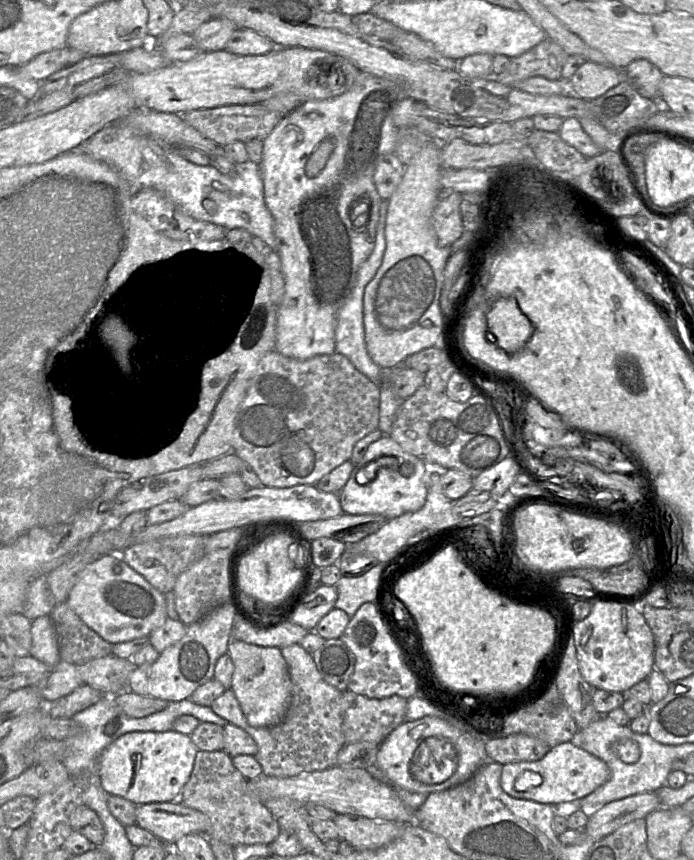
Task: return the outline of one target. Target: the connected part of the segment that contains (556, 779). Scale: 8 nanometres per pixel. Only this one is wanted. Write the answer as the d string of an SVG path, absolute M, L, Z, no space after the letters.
M564 742L552 747L540 760L505 764L502 767L500 785L504 792L517 799L552 805L557 812L579 808L578 801L604 784L610 777L607 764L575 745Z

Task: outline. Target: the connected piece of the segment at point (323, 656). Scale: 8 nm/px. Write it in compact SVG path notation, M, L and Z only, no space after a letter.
M340 638L325 640L312 654L312 658L326 683L341 692L347 690L354 671L355 657Z

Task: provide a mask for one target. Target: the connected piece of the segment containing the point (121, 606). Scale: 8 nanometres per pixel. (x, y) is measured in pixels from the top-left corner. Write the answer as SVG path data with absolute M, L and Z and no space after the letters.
M103 555L89 564L69 591L66 602L78 617L111 644L148 636L167 619L164 594L116 555Z

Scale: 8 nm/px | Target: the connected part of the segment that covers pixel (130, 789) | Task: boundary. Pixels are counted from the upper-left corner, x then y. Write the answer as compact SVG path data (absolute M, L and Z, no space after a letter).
M170 730L166 732L130 732L120 736L100 755L98 774L102 787L109 795L123 797L136 805L178 802L180 792L189 781L199 750L190 738Z

